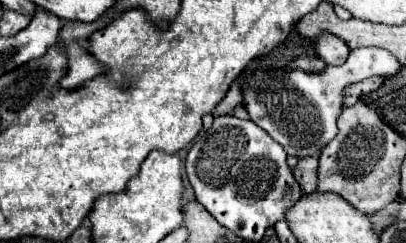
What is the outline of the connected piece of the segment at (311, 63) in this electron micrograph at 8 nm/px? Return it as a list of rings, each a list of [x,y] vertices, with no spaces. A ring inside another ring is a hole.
[[[298,57],[294,61],[288,63],[290,69],[302,69],[306,73],[318,73],[318,71],[324,71],[324,63],[318,59],[318,57]]]

